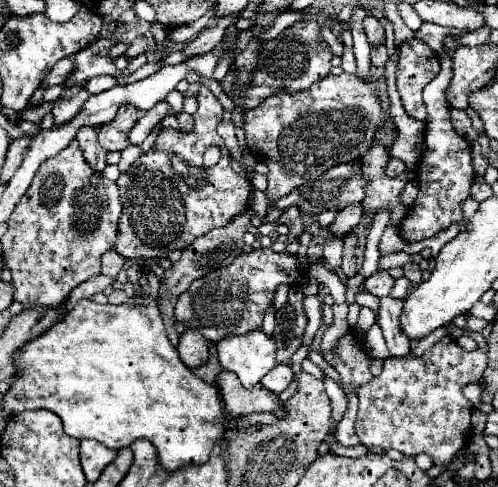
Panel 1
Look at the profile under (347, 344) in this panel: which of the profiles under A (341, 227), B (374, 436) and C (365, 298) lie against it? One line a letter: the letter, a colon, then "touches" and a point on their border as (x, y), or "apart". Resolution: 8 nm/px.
A: apart
B: touches (363, 383)
C: apart

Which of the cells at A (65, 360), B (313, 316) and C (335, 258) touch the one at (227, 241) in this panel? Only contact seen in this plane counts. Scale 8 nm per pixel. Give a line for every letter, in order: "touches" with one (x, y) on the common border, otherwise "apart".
A: touches (164, 325)
B: apart
C: apart

